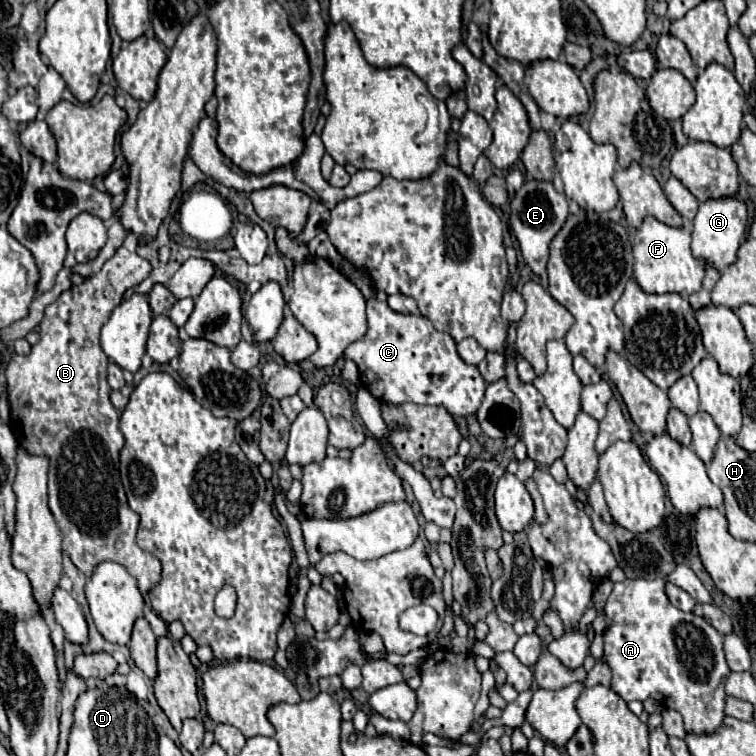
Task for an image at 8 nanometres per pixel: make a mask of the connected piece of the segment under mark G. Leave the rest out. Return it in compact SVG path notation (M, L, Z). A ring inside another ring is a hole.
M723 198L723 200L707 200L699 204L699 212L693 220L693 242L691 250L697 260L705 260L707 266L723 272L733 262L737 262L737 250L741 240L745 238L745 224L747 224L747 210L745 204L737 198Z

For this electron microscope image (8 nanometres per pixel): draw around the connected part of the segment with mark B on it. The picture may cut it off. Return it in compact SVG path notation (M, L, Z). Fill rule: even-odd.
M125 246L117 248L113 258L103 264L101 272L85 278L79 286L71 286L45 308L45 316L39 324L41 340L31 348L31 354L27 356L11 352L11 362L5 370L11 406L9 424L19 446L23 446L33 456L49 458L49 508L63 532L63 550L87 578L101 562L117 562L125 566L127 572L137 578L141 594L149 594L149 590L161 582L161 562L135 544L139 516L129 508L123 484L119 480L119 452L125 442L119 430L119 414L109 404L109 360L99 344L99 332L109 320L109 314L115 310L115 306L121 304L125 290L137 286L141 280L147 278L149 272L151 266L147 260L129 252ZM93 404L97 404L99 414L105 416L107 422L101 422L91 414Z

